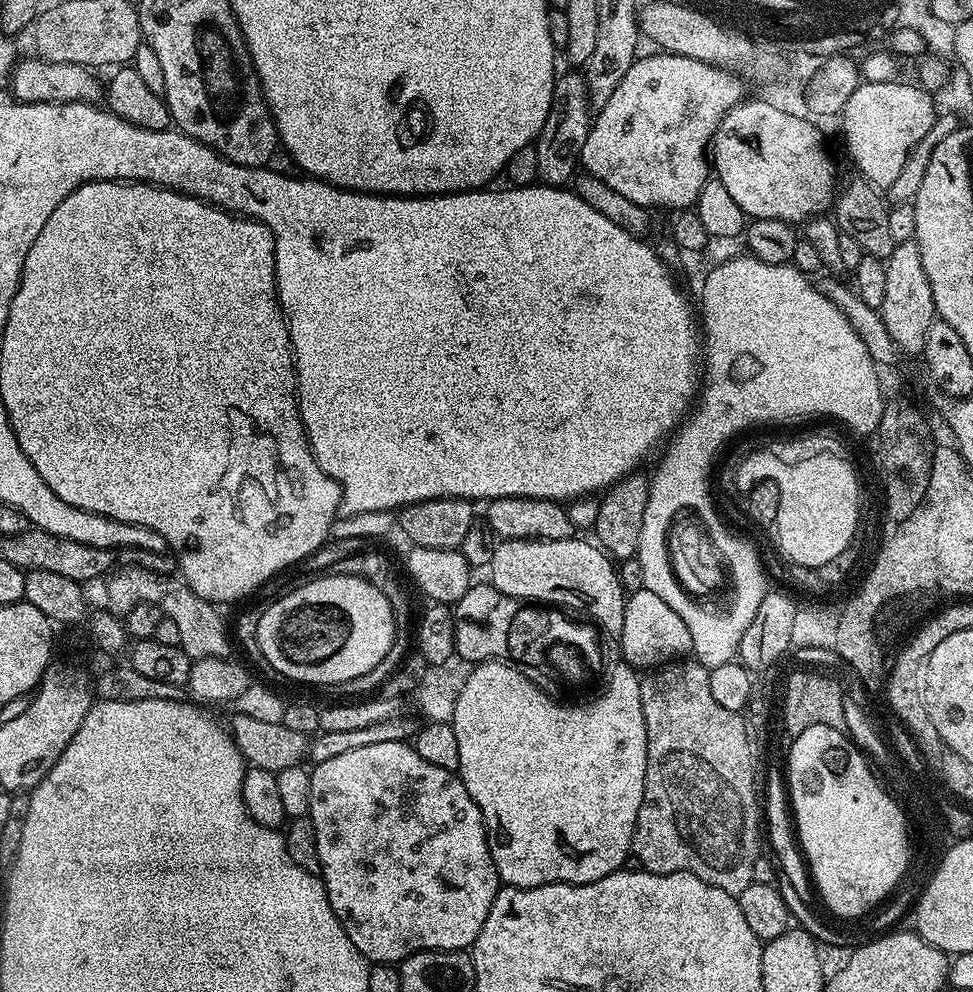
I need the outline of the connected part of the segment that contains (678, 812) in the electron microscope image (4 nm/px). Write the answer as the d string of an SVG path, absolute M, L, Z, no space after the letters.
M699 662L682 663L657 667L640 682L648 753L644 801L638 810L632 852L641 860L645 872L693 872L702 882L718 886L726 890L726 894L738 898L746 886L753 884L754 862L762 855L762 822L757 817L752 762L749 760L749 725L741 713L726 710L714 702L714 694L710 694L709 669Z

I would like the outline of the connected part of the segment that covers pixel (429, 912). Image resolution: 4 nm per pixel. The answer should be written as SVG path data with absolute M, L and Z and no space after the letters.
M391 740L390 742L374 742L370 746L358 746L358 750L349 750L347 754L337 754L335 758L329 758L327 762L315 765L311 769L312 777L310 778L310 806L308 807L308 816L314 822L314 830L316 831L316 841L318 842L318 858L320 859L319 875L324 882L324 888L328 892L330 898L330 906L334 910L334 914L344 923L346 934L350 938L350 942L354 942L357 950L364 955L365 960L378 964L395 965L397 962L402 962L406 957L412 956L415 952L431 950L461 950L471 949L472 944L478 938L478 930L482 930L482 922L486 922L486 914L490 914L490 906L494 906L494 898L496 893L502 887L500 875L496 872L496 867L492 861L492 855L488 849L488 829L484 826L484 819L478 810L478 806L474 802L474 798L470 798L470 794L466 790L466 786L460 780L456 772L450 770L442 770L442 766L430 766L430 762L426 762L416 753L415 747L411 743L402 740Z

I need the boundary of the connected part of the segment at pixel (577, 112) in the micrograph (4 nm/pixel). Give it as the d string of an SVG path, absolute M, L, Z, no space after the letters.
M568 71L572 72L566 73L565 76L564 73L557 75L554 94L552 95L552 105L550 106L550 114L546 118L546 122L542 126L539 136L537 136L534 141L534 147L538 154L538 177L548 186L567 185L569 181L577 175L580 155L582 154L582 146L586 142L588 131L592 128L592 121L594 119L594 112L590 107L588 98L587 79L585 79L581 73L580 76L576 73L579 71Z

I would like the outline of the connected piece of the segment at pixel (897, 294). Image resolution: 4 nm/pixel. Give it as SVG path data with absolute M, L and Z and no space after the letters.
M915 239L896 244L894 250L884 261L886 266L886 295L879 308L880 317L890 330L890 338L900 347L901 353L923 353L926 346L926 334L933 320L937 319L934 306L934 294L930 290L930 278L922 268L922 250L918 250Z

